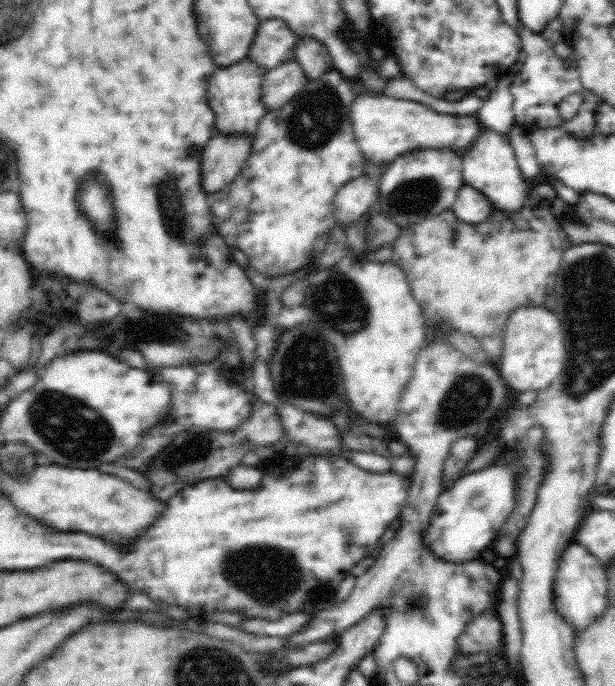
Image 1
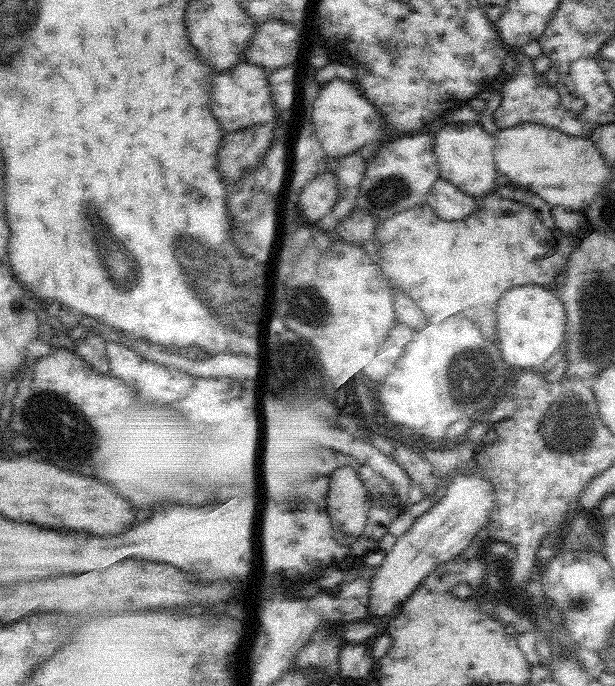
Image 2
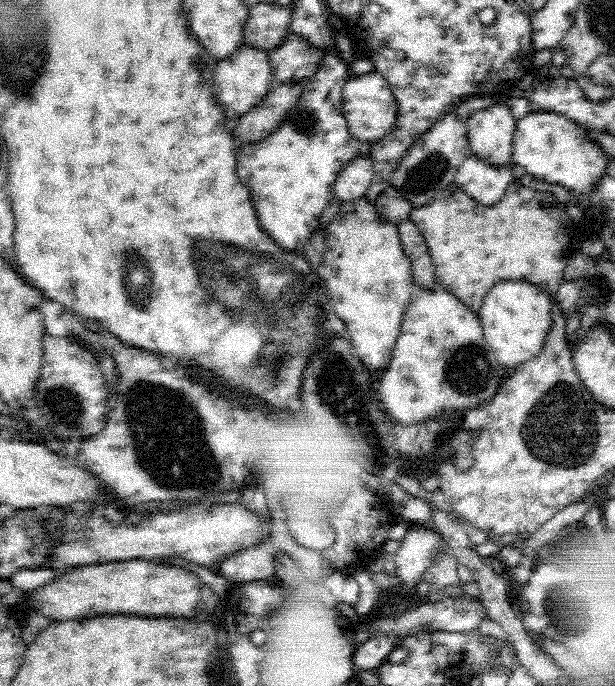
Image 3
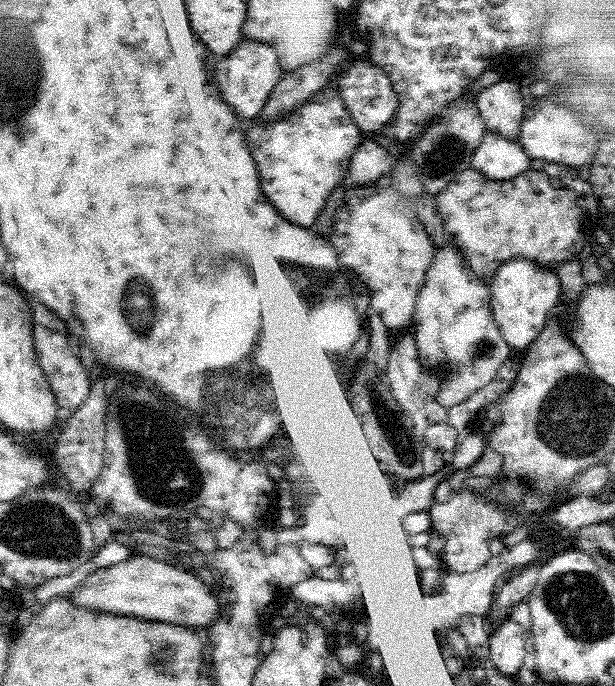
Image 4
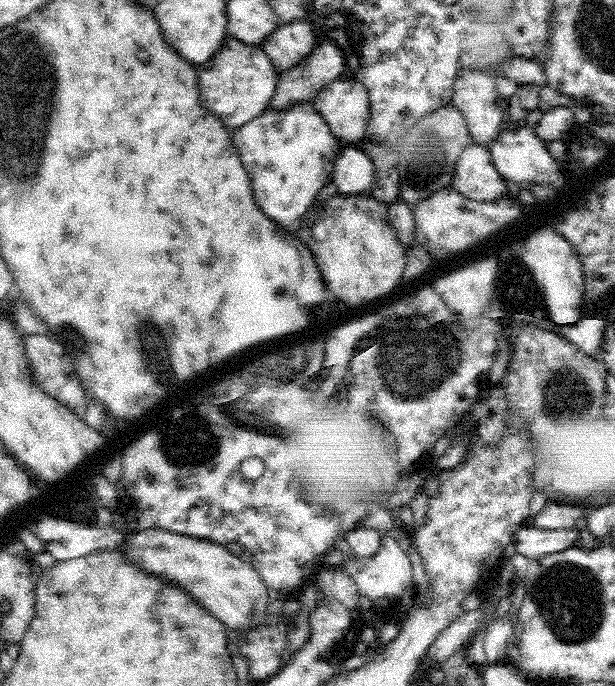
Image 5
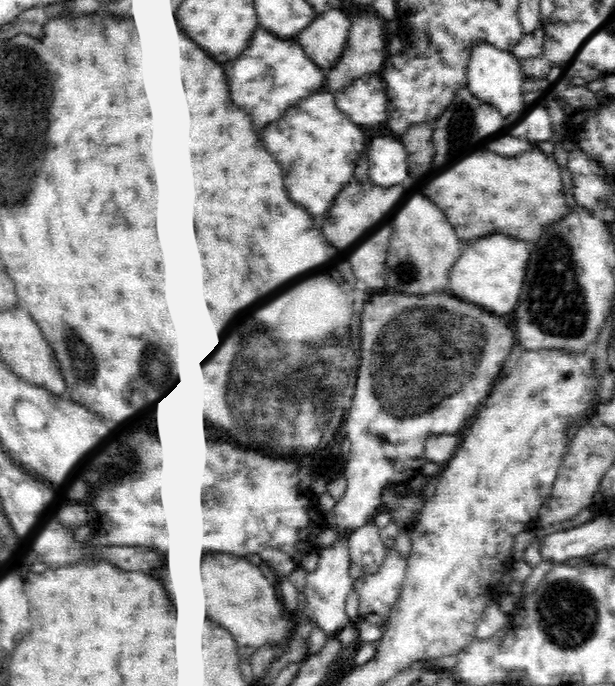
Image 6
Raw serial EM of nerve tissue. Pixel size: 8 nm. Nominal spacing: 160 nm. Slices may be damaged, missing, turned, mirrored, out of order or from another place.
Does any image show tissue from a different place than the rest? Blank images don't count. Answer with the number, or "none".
none

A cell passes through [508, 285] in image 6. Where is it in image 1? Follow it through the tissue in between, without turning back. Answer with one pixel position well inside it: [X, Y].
[534, 351]

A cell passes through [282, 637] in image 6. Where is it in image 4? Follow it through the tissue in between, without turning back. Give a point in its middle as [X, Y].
[146, 588]

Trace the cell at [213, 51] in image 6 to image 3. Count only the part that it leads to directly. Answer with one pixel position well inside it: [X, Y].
[217, 17]

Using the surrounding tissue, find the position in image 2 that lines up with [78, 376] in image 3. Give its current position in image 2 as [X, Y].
[71, 385]

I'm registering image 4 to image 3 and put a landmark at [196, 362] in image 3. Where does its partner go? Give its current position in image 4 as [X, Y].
[180, 368]

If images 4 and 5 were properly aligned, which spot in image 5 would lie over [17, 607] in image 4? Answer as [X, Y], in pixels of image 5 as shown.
[28, 569]

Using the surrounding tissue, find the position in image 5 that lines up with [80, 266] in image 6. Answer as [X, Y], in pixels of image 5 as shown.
[92, 277]

